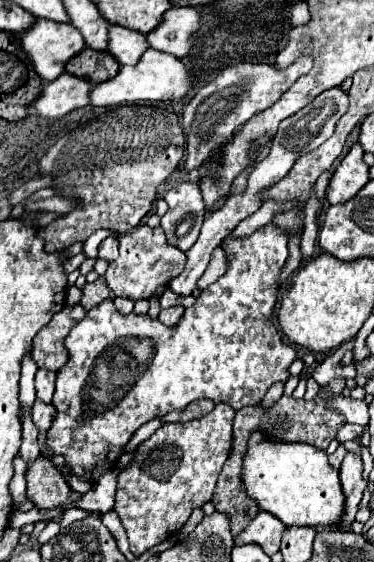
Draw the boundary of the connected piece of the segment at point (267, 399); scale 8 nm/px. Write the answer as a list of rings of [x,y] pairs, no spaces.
[[[274,384],[274,386],[266,392],[266,396],[262,398],[262,408],[268,410],[272,404],[276,404],[278,398],[282,398],[282,390],[284,390],[284,384]]]

